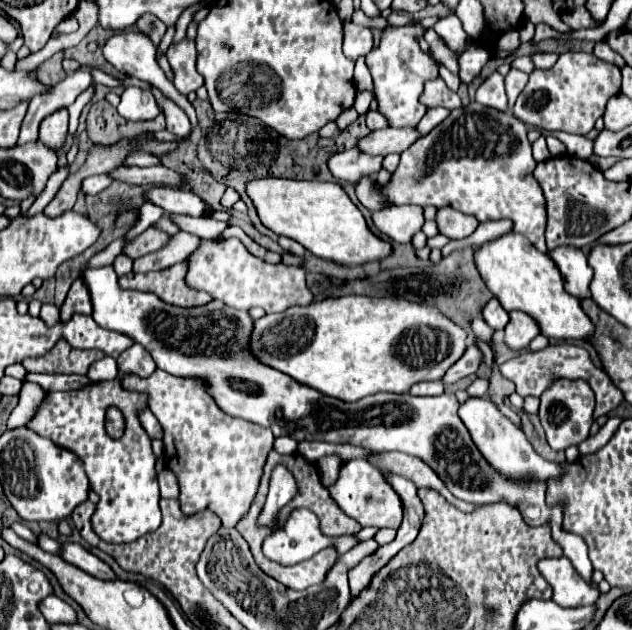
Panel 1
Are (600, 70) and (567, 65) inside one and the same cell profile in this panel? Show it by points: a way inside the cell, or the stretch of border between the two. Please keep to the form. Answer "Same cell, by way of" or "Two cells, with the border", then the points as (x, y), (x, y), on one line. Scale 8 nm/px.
Same cell, by way of (584, 70)

